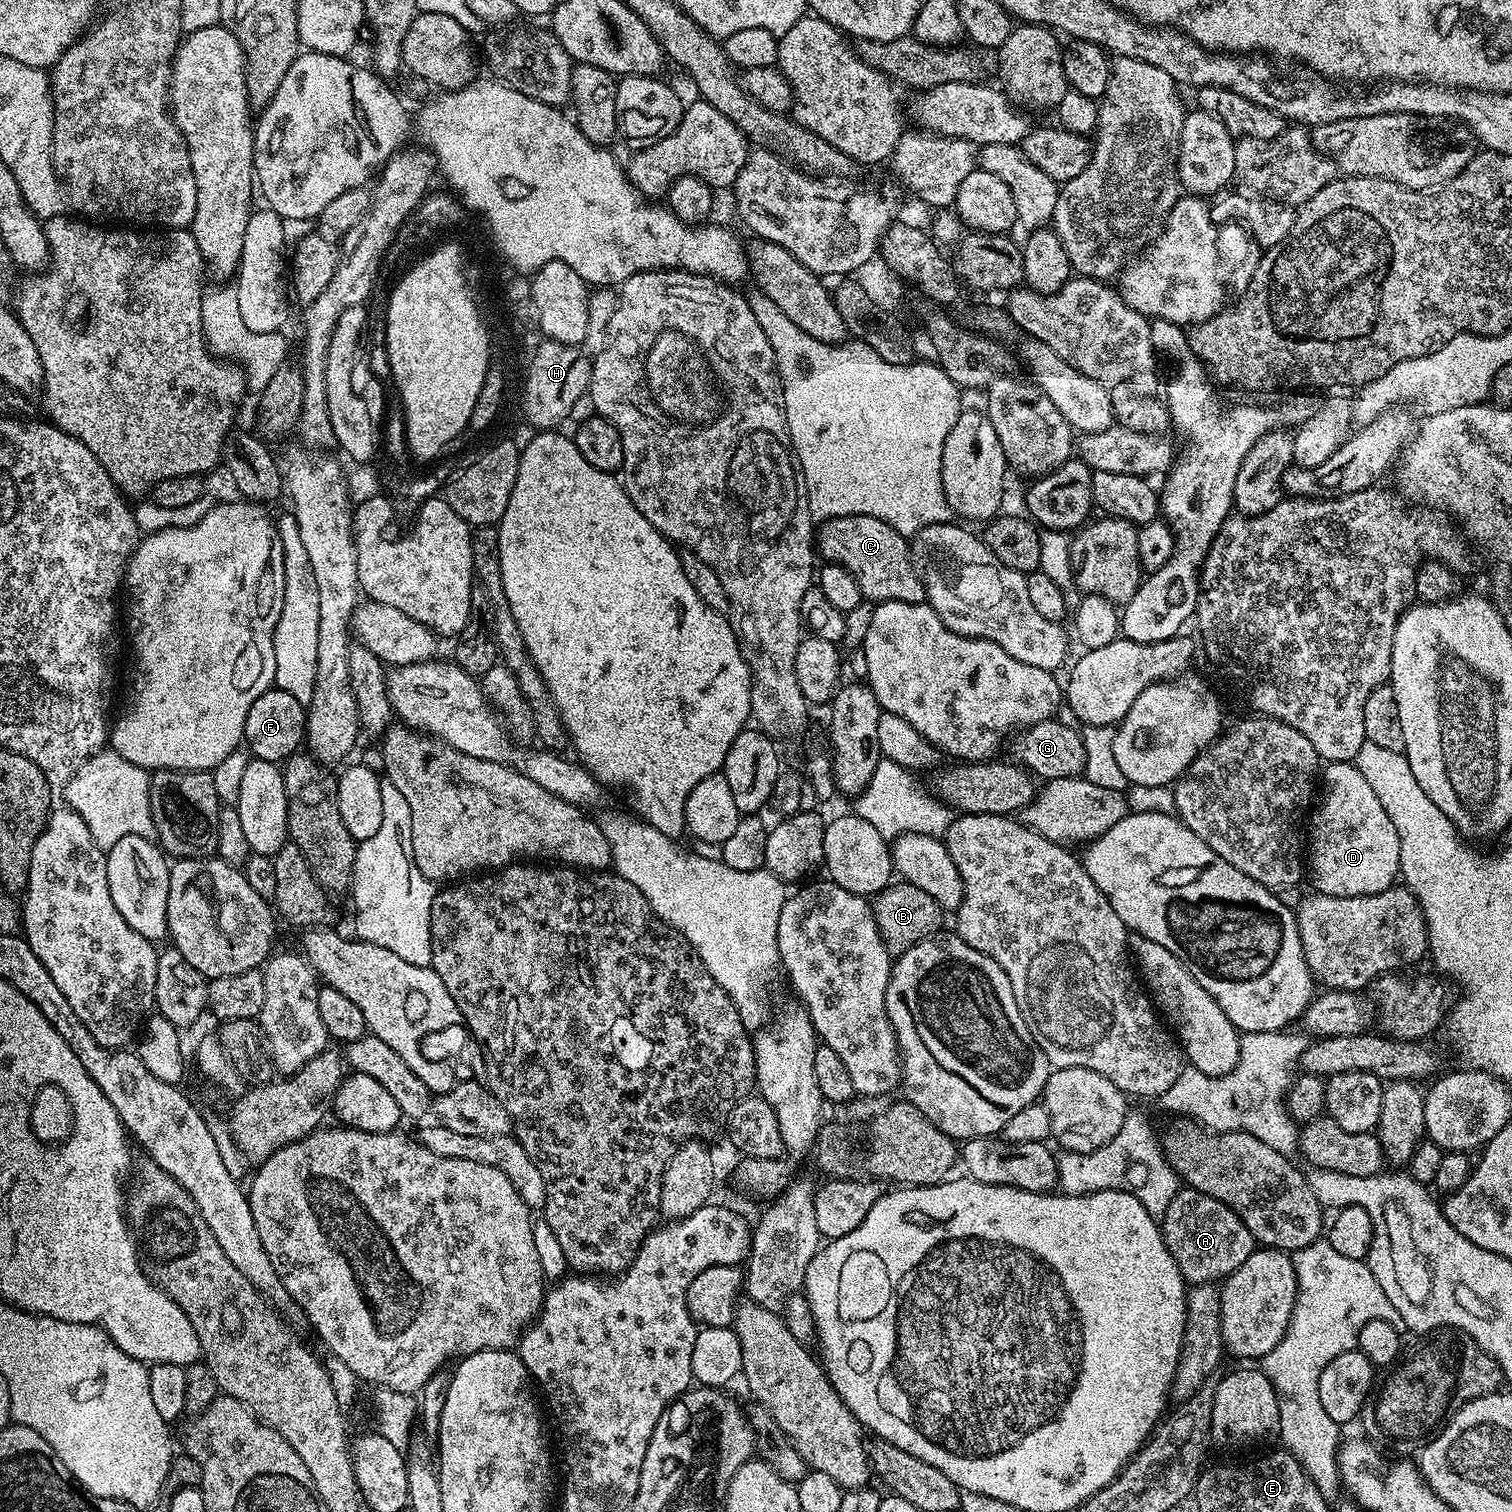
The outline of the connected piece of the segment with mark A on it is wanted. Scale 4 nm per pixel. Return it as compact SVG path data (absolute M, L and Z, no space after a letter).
M1187 1186L1181 1187L1171 1199L1166 1214L1160 1218L1160 1225L1167 1249L1189 1285L1224 1279L1242 1266L1257 1247L1246 1224L1228 1206Z

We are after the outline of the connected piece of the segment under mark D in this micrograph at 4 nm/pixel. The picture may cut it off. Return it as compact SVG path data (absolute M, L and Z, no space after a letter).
M1352 762L1329 763L1322 772L1322 792L1323 788L1324 797L1322 797L1321 800L1319 797L1318 803L1311 813L1310 823L1306 828L1306 868L1310 873L1310 880L1312 876L1313 885L1311 887L1315 889L1315 891L1326 894L1327 896L1376 896L1382 890L1393 887L1400 876L1398 830L1394 830L1394 822L1390 822L1390 814L1386 814L1386 810L1382 810L1382 802L1378 802L1378 797L1374 795L1374 789L1370 787L1370 782L1366 782L1366 778L1362 778L1362 770L1358 770L1355 763Z

